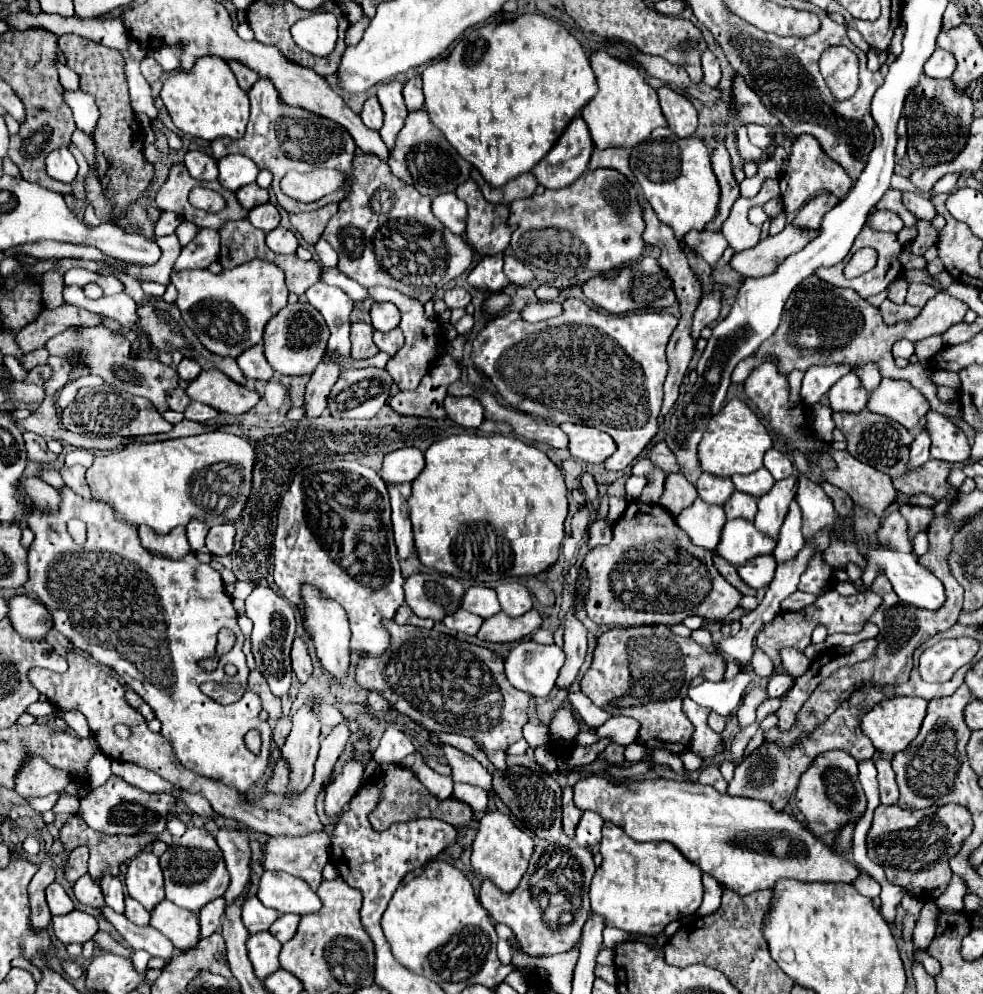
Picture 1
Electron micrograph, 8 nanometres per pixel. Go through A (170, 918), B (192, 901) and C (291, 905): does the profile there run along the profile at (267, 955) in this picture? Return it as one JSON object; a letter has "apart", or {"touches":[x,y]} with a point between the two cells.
{"A":"apart","B":"apart","C":"apart"}

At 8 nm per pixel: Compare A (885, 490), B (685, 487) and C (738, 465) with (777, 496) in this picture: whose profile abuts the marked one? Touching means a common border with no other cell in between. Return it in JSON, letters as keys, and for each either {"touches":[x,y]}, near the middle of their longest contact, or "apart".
{"A":"apart","B":"apart","C":"apart"}

